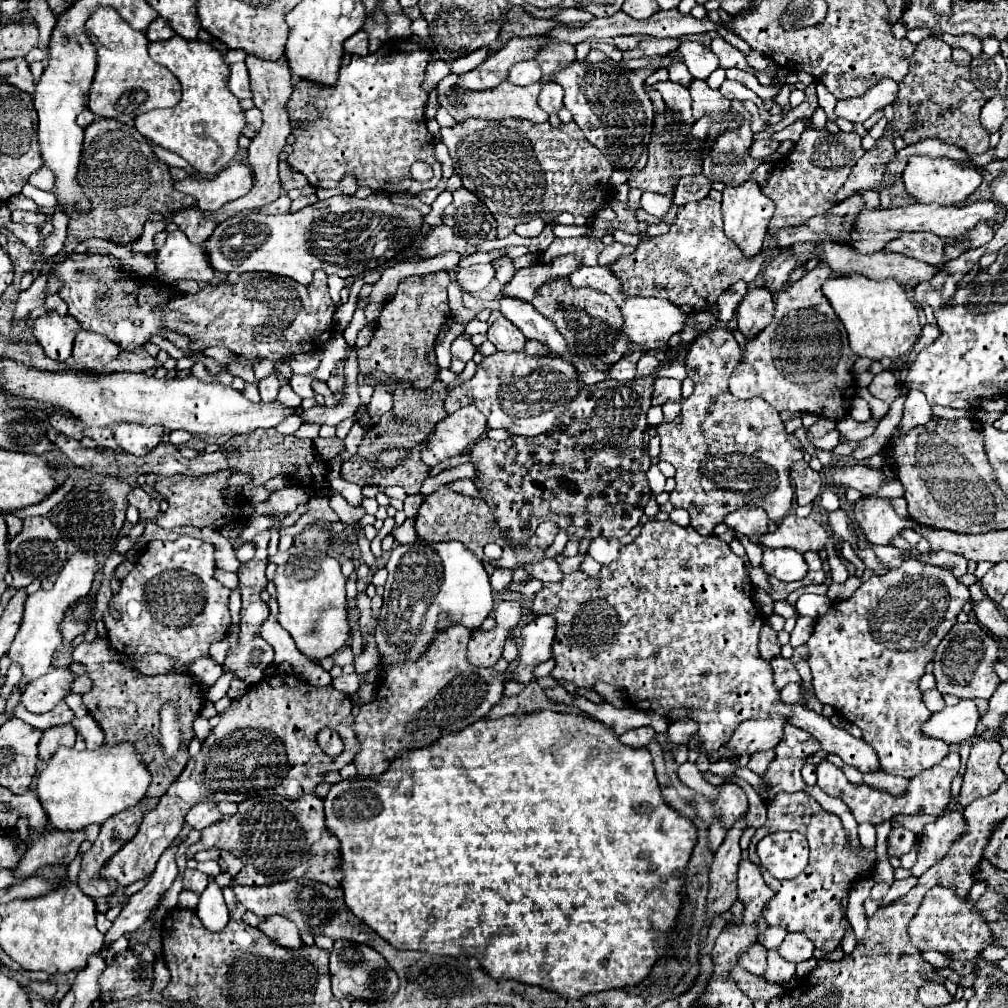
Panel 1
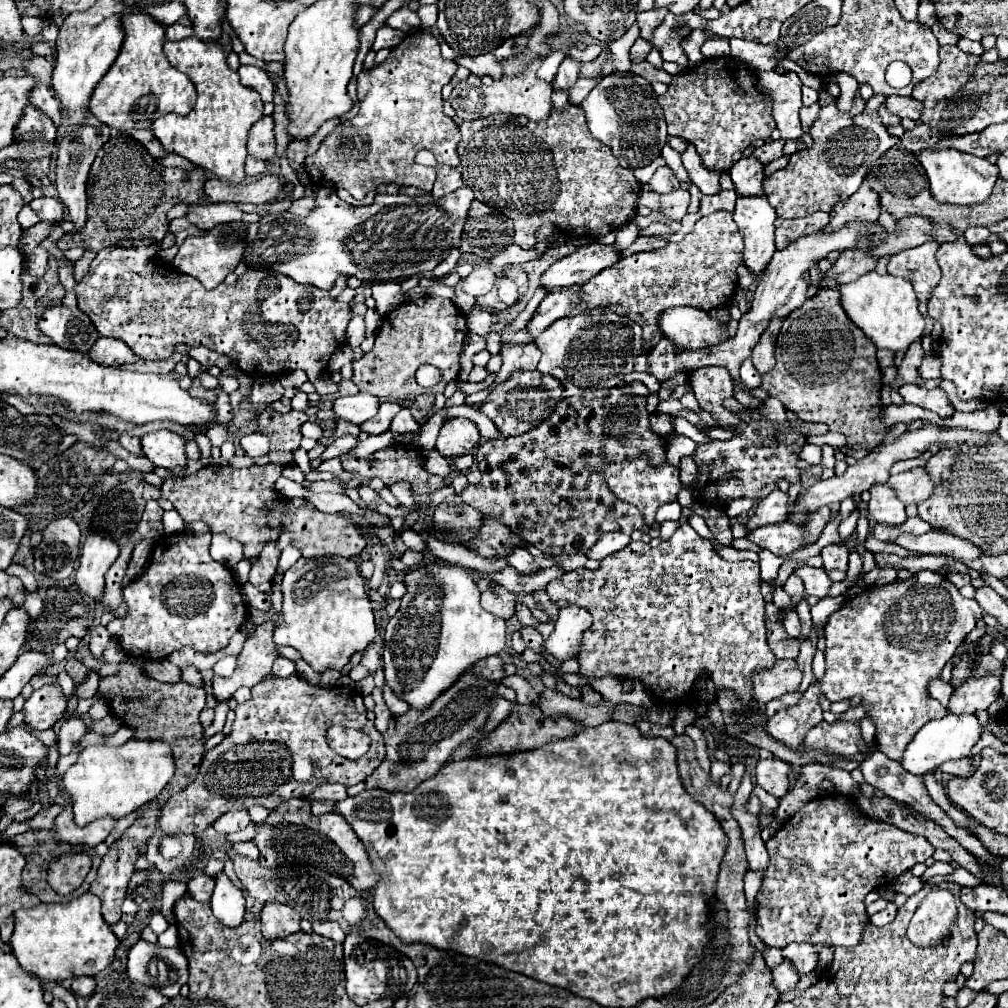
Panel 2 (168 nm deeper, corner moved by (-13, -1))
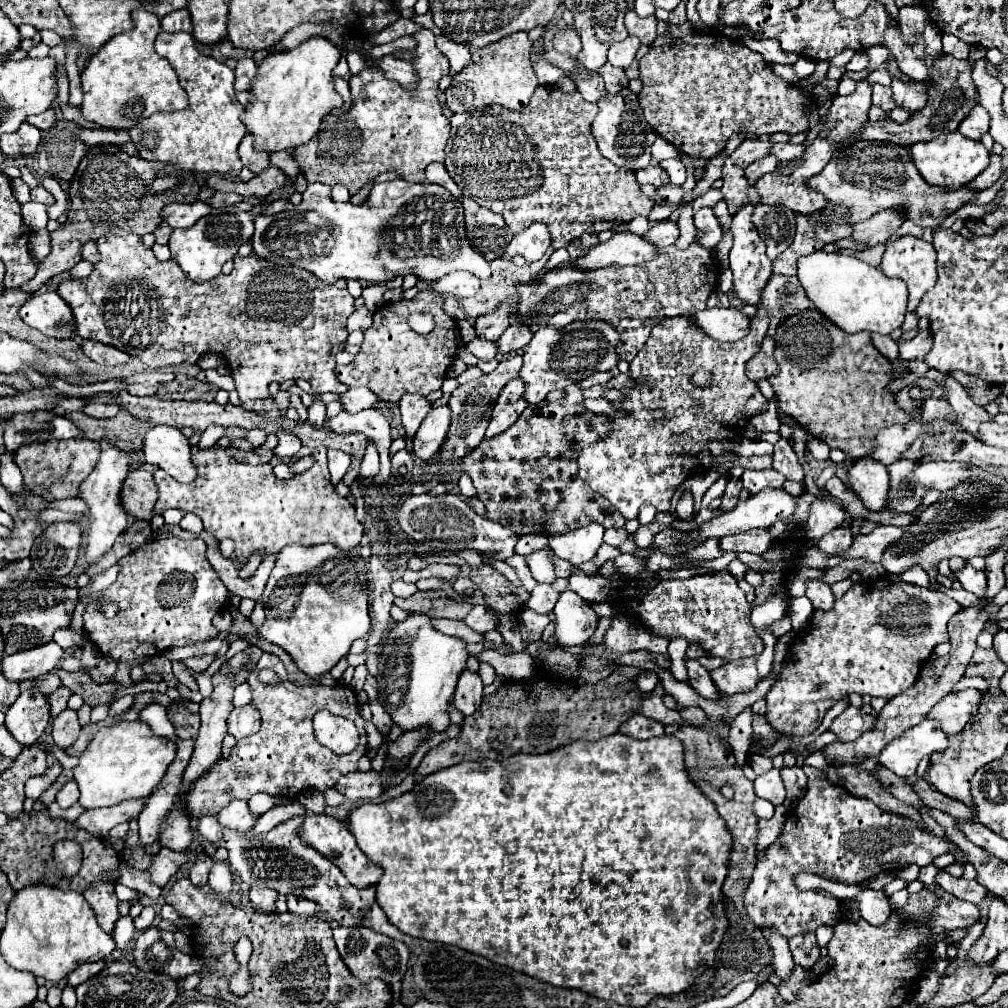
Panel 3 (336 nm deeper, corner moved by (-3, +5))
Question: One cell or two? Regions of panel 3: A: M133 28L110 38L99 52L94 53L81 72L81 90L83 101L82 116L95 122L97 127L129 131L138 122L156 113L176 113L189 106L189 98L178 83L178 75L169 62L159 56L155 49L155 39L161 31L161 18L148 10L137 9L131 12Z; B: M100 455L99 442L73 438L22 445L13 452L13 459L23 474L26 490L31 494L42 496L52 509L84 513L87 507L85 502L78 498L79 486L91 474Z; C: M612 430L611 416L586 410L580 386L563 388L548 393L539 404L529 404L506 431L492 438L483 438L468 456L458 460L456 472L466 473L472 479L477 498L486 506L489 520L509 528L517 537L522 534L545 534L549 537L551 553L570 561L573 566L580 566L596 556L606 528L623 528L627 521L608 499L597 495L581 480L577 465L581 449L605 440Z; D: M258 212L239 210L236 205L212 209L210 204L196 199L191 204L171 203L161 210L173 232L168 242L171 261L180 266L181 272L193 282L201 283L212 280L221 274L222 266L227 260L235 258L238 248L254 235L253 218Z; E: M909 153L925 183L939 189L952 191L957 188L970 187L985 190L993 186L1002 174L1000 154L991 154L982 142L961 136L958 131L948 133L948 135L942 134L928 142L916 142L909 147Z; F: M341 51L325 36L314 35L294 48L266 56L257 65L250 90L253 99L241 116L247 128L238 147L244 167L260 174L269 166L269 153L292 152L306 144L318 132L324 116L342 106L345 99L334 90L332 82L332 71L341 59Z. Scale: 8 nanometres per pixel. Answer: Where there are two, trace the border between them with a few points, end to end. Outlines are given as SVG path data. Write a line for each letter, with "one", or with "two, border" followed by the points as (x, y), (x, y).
A: one
B: two, border (77, 497), (53, 499), (48, 502)
C: two, border (605, 528), (594, 521), (549, 537)
D: two, border (213, 211), (203, 215), (187, 228), (173, 229)
E: two, border (991, 154), (988, 159), (988, 165), (967, 186)
F: two, border (247, 133), (250, 132), (253, 135), (254, 147), (257, 150), (269, 152)

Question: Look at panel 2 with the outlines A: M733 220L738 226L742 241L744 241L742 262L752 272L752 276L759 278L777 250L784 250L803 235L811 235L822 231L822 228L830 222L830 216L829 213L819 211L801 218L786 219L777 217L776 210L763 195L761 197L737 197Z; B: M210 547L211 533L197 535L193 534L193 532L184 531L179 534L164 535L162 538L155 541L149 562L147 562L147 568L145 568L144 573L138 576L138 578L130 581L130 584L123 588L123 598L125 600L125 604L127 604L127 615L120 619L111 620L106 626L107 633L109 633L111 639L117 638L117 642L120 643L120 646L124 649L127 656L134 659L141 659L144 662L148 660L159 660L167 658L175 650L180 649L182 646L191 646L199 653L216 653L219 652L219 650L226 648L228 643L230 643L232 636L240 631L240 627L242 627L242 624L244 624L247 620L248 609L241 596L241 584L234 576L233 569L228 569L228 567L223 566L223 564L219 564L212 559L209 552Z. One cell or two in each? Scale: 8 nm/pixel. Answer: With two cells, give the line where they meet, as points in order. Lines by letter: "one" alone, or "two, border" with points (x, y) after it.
A: two, border (776, 216), (774, 220), (774, 244), (777, 249)
B: one

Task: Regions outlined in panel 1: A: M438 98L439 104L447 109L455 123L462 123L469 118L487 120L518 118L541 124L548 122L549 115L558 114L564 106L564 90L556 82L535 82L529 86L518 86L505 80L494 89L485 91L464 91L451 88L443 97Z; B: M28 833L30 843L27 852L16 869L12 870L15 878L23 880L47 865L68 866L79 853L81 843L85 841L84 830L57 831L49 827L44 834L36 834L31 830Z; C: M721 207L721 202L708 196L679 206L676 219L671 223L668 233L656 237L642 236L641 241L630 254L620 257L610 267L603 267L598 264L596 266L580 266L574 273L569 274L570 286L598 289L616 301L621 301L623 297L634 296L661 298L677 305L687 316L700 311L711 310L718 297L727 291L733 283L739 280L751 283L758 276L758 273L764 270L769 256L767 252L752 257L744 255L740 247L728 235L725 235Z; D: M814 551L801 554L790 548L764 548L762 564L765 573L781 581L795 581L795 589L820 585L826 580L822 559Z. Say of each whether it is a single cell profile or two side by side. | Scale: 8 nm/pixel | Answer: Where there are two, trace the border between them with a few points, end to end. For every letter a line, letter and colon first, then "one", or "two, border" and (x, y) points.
A: two, border (542, 82), (537, 103), (549, 114)
B: one
C: two, border (609, 268), (620, 280), (621, 294), (623, 296)
D: two, border (804, 554), (803, 558), (807, 565), (807, 571), (802, 578), (795, 581)

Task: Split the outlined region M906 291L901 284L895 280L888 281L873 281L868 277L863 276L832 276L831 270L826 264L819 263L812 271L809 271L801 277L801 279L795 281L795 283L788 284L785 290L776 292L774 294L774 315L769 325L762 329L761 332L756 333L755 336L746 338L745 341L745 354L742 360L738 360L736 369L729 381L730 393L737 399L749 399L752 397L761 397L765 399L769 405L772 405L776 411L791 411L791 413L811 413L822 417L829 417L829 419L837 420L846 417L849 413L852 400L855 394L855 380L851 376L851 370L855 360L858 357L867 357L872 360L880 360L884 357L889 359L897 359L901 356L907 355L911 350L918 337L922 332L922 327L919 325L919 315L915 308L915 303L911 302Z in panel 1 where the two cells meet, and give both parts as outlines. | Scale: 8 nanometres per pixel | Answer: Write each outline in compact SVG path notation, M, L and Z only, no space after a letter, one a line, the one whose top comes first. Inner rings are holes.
M819 263L801 279L789 283L785 290L774 294L772 321L755 336L746 338L743 361L737 361L736 369L731 374L729 389L737 399L761 397L776 411L815 413L822 417L829 417L835 422L846 417L855 394L856 384L851 376L851 370L858 355L851 350L845 326L822 292L822 285L830 276L832 272L829 267Z
M855 275L830 276L823 283L822 292L837 317L839 317L839 320L841 320L841 323L845 326L849 346L858 357L867 357L872 360L880 360L887 357L894 360L905 356L912 350L922 332L915 303L907 298L906 291L895 280L873 281L868 279L868 277Z

